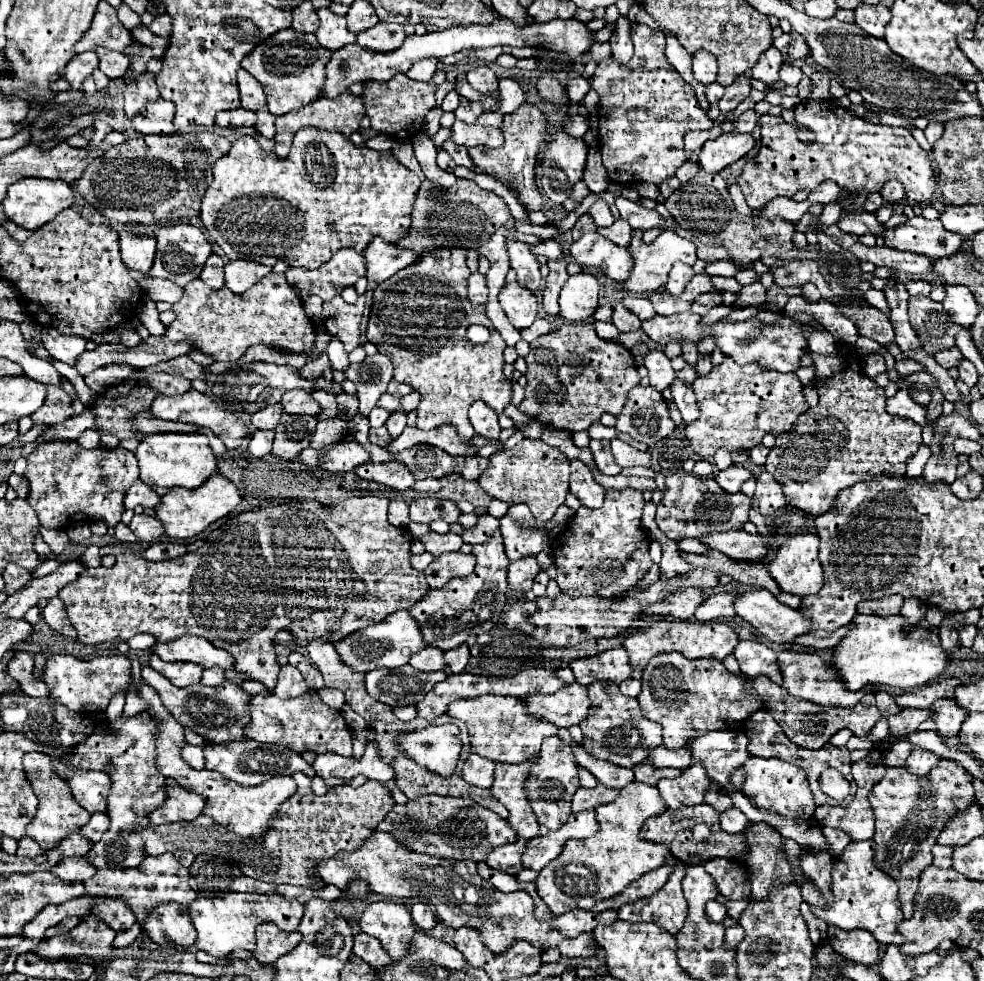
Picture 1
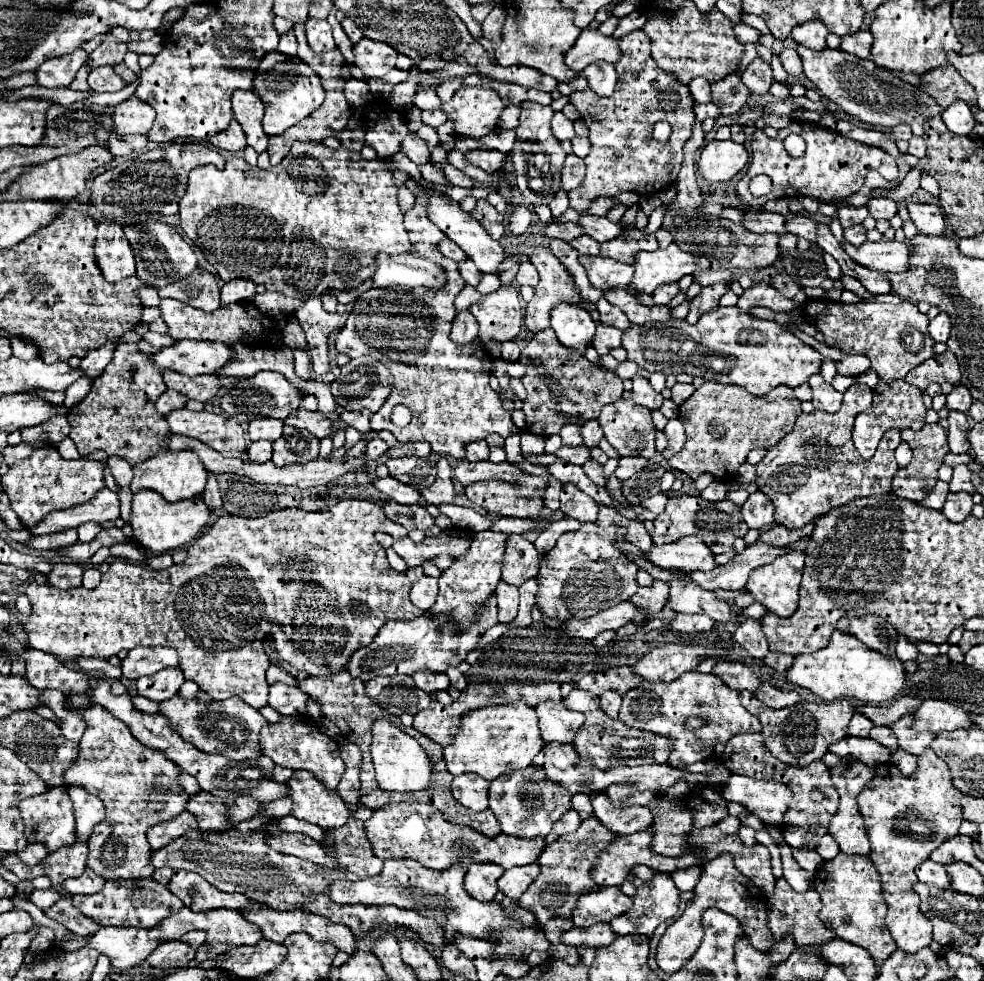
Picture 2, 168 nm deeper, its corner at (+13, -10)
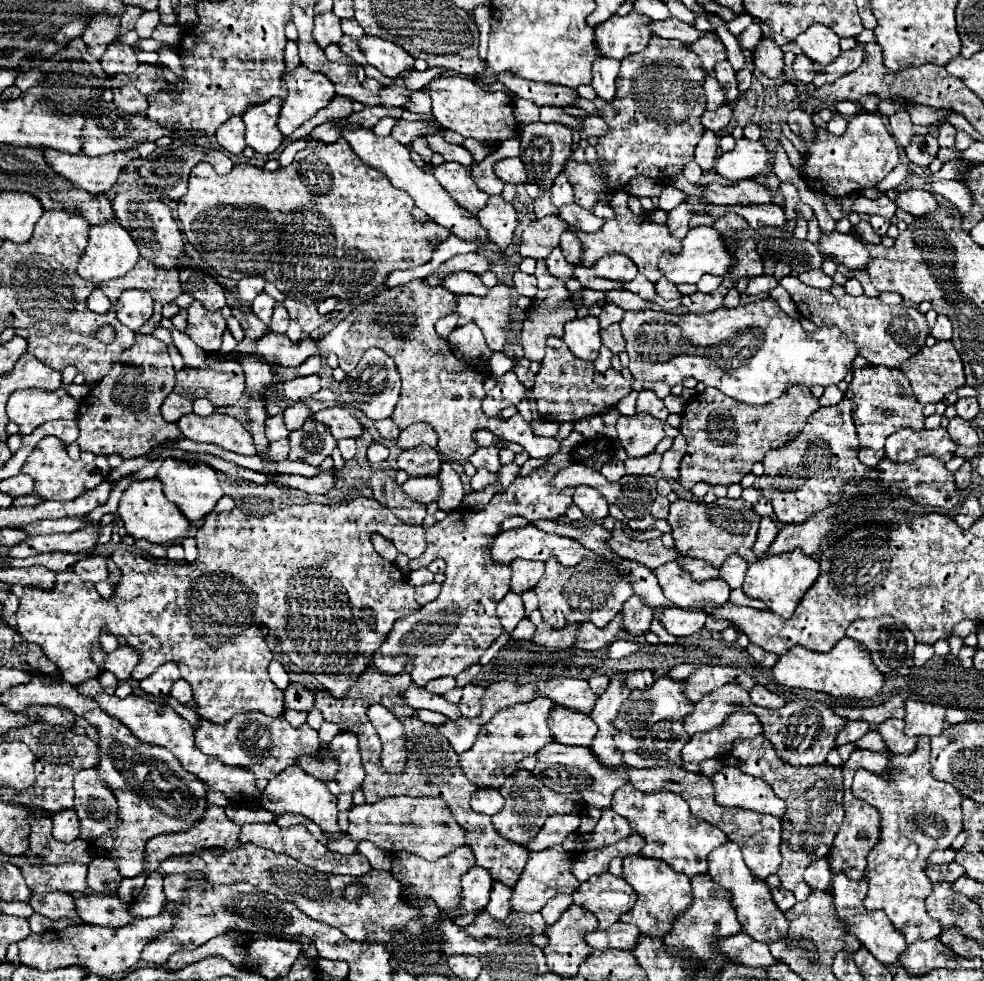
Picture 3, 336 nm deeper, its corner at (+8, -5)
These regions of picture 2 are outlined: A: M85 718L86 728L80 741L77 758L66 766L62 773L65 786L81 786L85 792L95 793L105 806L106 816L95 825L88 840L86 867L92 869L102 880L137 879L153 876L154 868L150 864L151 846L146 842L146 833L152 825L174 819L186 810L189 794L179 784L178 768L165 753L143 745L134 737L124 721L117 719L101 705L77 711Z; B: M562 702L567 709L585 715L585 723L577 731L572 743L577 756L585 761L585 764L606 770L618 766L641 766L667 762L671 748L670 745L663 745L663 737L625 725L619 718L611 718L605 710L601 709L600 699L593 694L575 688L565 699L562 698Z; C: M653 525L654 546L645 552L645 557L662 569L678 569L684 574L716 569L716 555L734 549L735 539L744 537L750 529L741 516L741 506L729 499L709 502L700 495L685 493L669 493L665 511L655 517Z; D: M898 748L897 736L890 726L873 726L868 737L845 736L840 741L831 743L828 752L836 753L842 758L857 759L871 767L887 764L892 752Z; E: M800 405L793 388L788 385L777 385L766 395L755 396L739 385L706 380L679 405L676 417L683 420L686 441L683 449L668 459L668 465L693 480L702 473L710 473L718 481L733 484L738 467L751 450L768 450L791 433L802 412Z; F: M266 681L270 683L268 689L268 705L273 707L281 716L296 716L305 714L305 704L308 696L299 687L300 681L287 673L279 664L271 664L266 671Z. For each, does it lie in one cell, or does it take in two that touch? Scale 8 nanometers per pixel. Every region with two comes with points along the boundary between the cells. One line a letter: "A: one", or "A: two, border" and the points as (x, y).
A: one
B: one
C: two, border (654, 546), (673, 542), (681, 536), (693, 534), (700, 538), (715, 555)
D: two, border (868, 736), (880, 743), (891, 752)
E: one
F: two, border (270, 684), (279, 681), (298, 686)

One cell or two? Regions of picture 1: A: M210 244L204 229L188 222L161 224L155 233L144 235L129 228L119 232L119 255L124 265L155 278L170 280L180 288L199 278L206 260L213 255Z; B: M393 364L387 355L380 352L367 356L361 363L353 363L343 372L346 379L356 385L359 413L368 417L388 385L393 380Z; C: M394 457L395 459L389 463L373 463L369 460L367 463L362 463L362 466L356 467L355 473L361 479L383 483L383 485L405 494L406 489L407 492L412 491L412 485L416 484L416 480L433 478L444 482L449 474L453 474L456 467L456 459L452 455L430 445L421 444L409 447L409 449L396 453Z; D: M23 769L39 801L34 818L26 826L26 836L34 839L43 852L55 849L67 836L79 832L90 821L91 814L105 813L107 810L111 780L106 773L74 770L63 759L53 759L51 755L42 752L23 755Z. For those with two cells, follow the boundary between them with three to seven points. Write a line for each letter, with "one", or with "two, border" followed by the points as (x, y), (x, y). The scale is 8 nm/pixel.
A: two, border (154, 233), (156, 251), (149, 272)
B: one
C: two, border (394, 459), (400, 461), (417, 479)
D: two, border (54, 759), (52, 761), (53, 769), (68, 784), (73, 798), (90, 814)

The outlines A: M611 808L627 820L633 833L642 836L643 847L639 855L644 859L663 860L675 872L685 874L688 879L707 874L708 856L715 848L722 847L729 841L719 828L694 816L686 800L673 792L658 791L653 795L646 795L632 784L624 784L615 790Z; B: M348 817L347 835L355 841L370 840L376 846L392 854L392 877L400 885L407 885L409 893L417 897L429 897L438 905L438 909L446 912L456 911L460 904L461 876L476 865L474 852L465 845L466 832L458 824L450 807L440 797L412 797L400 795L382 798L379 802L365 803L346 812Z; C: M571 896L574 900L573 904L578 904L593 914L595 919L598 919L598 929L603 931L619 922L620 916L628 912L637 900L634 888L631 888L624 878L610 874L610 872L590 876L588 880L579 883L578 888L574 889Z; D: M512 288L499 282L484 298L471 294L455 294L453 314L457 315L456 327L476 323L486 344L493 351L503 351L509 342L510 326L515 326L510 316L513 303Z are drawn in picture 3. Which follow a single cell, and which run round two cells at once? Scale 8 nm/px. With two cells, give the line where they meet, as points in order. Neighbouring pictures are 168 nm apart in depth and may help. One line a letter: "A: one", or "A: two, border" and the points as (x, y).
A: one
B: two, border (464, 845), (456, 847), (434, 860), (425, 859), (407, 849), (399, 850), (392, 855)
C: one
D: one

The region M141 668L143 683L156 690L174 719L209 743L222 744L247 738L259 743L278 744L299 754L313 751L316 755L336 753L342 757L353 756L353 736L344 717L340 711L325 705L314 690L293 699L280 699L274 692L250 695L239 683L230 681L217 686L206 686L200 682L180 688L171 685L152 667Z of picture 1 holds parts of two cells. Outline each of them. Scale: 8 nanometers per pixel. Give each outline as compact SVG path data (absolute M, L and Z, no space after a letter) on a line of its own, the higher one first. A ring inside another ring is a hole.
M152 667L141 668L143 683L149 684L156 690L164 707L183 727L192 729L209 743L222 744L246 738L245 727L251 720L248 706L253 695L244 691L239 683L225 681L217 686L206 686L200 682L180 688L171 685L168 679L163 678Z
M314 690L293 699L280 699L274 692L257 694L252 696L248 710L251 720L245 727L247 739L278 744L299 754L313 751L316 755L336 753L342 757L353 756L353 736L344 717L340 711L325 705Z

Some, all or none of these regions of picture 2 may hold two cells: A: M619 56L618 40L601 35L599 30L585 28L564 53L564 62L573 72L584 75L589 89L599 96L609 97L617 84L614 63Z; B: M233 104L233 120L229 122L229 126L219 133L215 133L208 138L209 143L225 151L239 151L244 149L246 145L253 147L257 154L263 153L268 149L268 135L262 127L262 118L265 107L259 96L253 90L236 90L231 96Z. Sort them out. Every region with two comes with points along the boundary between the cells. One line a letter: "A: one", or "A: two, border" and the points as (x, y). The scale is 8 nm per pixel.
A: two, border (613, 64), (604, 59), (595, 60), (582, 73)
B: two, border (233, 117), (240, 125), (247, 144)

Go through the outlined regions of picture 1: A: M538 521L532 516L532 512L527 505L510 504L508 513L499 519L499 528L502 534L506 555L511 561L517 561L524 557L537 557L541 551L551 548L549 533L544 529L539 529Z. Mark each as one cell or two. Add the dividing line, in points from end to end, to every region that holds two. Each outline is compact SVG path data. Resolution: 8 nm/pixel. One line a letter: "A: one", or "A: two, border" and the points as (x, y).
A: one

